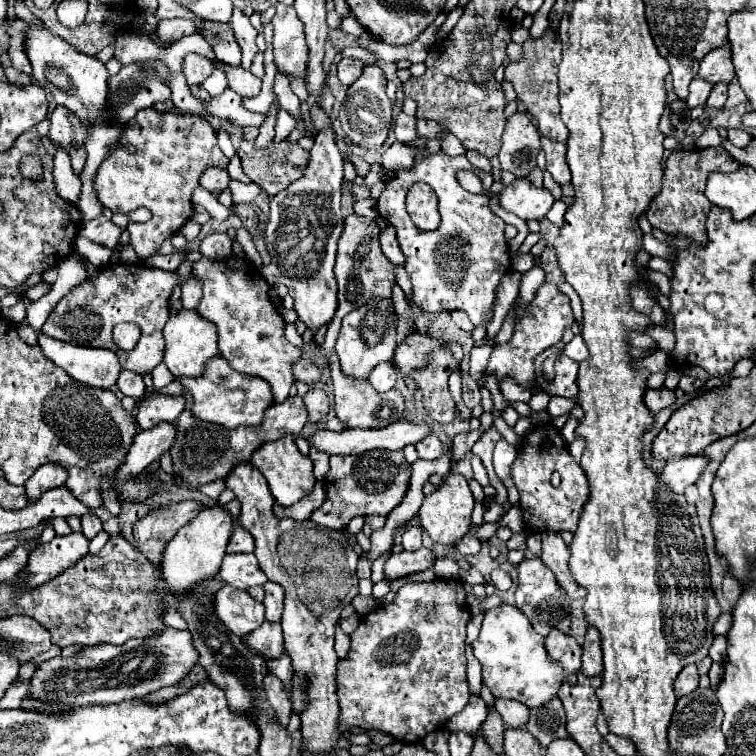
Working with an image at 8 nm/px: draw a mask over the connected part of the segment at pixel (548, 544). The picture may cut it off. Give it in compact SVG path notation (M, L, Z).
M554 532L542 534L542 558L540 560L554 572L558 584L566 590L570 598L584 598L586 590L578 586L576 582L572 582L572 574L568 570L568 546L558 534Z

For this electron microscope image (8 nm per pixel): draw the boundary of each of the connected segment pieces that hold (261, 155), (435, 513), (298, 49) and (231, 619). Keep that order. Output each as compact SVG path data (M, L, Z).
M242 140L238 146L238 156L248 178L262 186L268 196L274 196L300 178L304 162L308 162L308 152L294 152L294 148L296 146L284 142L270 152L260 152L252 142Z
M450 474L450 478L434 494L424 498L424 504L420 506L418 518L434 542L444 544L444 546L456 546L470 528L472 508L474 508L474 498L472 498L472 492L468 488L466 478L460 474Z
M276 4L274 24L274 62L280 72L306 78L304 66L308 60L308 46L304 42L304 24L296 18L292 6Z
M224 586L216 594L216 616L240 638L248 636L252 630L264 622L264 604L256 602L246 590Z

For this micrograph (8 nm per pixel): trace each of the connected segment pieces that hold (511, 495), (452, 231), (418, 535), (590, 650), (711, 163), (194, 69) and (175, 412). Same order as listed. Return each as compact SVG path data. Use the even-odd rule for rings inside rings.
M500 440L494 448L494 458L492 458L492 464L494 464L494 470L496 470L496 476L502 480L502 484L506 486L508 490L508 500L512 506L518 506L518 488L512 480L512 462L516 458L516 448L510 446L506 440Z
M444 152L424 156L410 172L400 170L386 182L384 192L376 200L376 210L396 228L400 248L406 256L404 268L414 288L414 304L426 312L464 310L472 324L480 326L492 318L494 290L510 268L510 252L504 240L504 220L492 214L486 196L470 194L456 182L458 166L472 168L466 156L452 158ZM414 182L426 182L438 196L442 222L436 232L420 232L408 218L404 200Z
M410 526L402 534L402 544L404 544L404 550L418 550L418 548L422 548L422 528L420 526Z
M590 626L586 632L584 642L584 654L582 654L582 672L588 676L600 676L602 674L602 648L600 648L600 632Z
M696 148L696 150L676 150L668 156L662 176L662 192L652 200L650 210L646 212L648 222L670 236L686 236L704 246L706 238L706 216L712 208L706 198L706 178L710 172L734 172L742 164L734 160L728 150L718 148Z
M192 53L185 57L184 64L182 64L182 74L186 76L188 86L192 84L202 84L210 74L212 74L212 62L207 58Z
M154 394L154 396L148 396L148 400L144 400L140 406L138 406L138 424L142 430L148 430L156 424L162 424L162 422L168 422L168 424L174 424L176 418L182 414L186 402L182 396L160 396L160 394Z

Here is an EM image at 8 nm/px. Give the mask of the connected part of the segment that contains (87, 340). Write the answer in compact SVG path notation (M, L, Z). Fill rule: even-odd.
M106 264L100 268L96 278L82 282L58 302L42 332L76 346L108 348L116 352L124 370L138 374L152 372L164 358L162 328L168 320L168 300L176 286L180 286L178 272L166 272L142 264ZM118 322L134 322L142 328L142 336L132 352L120 350L112 340L112 328Z

